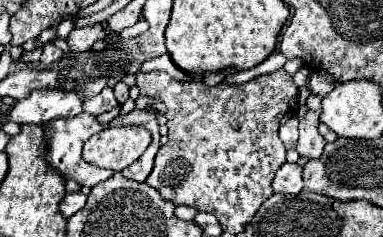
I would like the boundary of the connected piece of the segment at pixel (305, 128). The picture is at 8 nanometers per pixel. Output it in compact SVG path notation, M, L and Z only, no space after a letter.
M307 110L307 114L299 120L299 142L297 152L307 158L319 158L325 146L325 138L319 134L319 116L321 110Z

